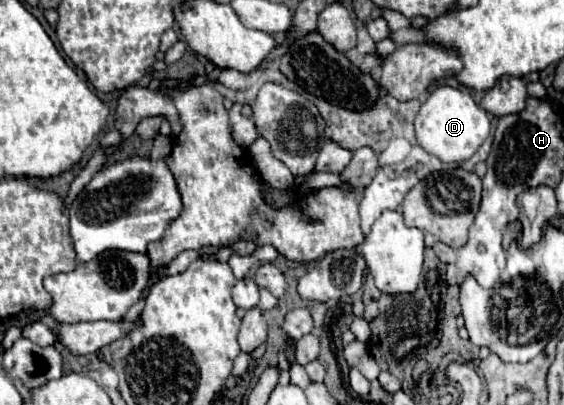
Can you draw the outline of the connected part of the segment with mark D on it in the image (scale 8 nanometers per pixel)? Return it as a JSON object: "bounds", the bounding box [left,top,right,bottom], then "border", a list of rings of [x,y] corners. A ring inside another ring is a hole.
{"bounds":[415,87,491,163],"border":[[[439,87],[425,99],[415,115],[417,143],[445,163],[461,163],[469,159],[490,136],[490,121],[491,115],[481,109],[469,93],[455,87]]]}

